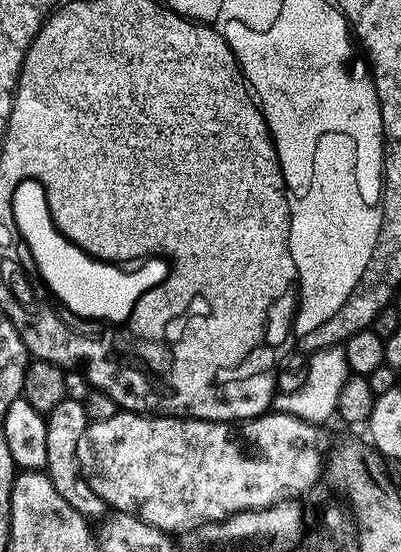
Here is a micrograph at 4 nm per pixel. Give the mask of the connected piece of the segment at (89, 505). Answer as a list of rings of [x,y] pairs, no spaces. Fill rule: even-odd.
[[[67,398],[58,401],[58,405],[54,405],[54,409],[47,412],[46,418],[46,474],[50,477],[54,489],[58,489],[58,493],[62,493],[68,504],[85,519],[92,521],[95,520],[95,515],[103,516],[106,504],[81,471],[78,461],[78,441],[90,422],[83,402]]]

